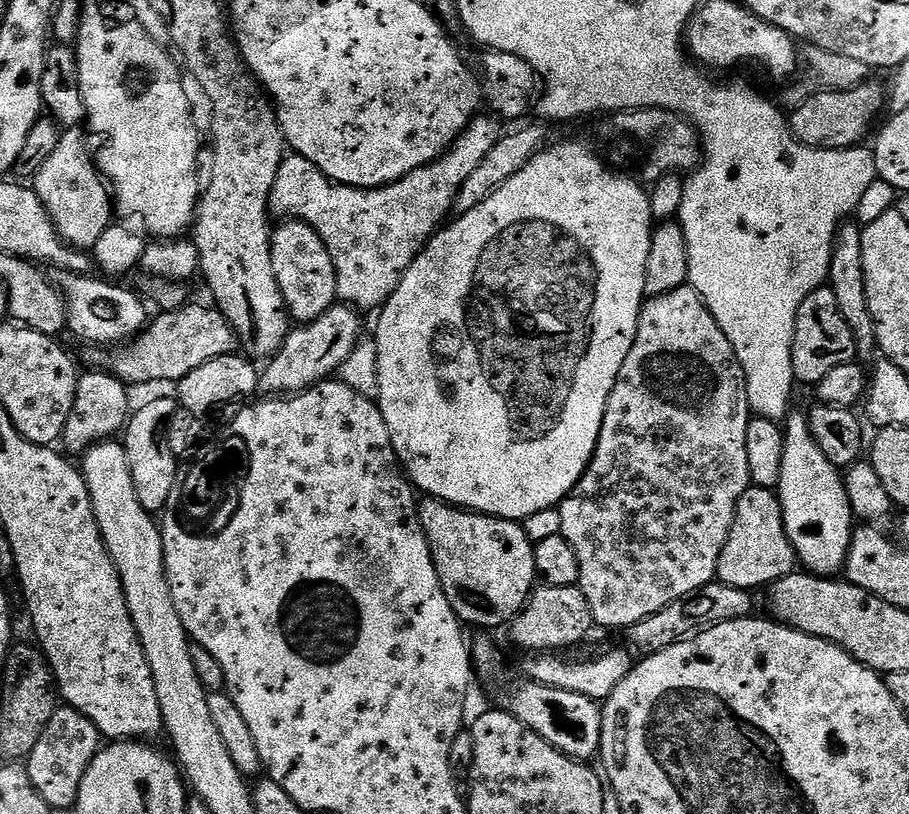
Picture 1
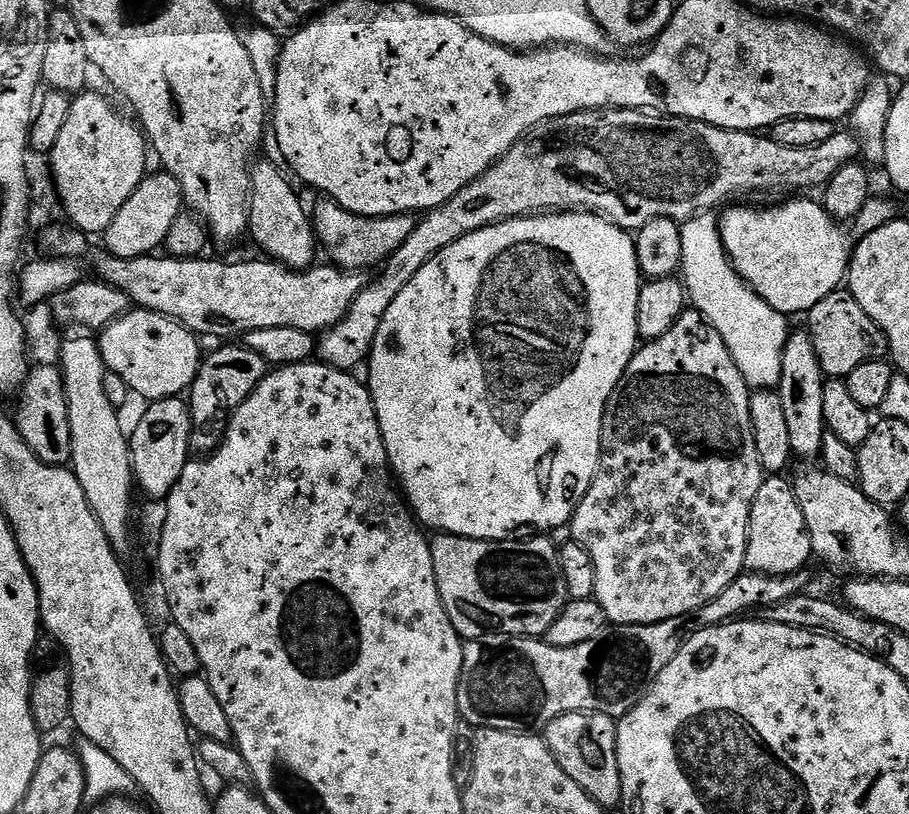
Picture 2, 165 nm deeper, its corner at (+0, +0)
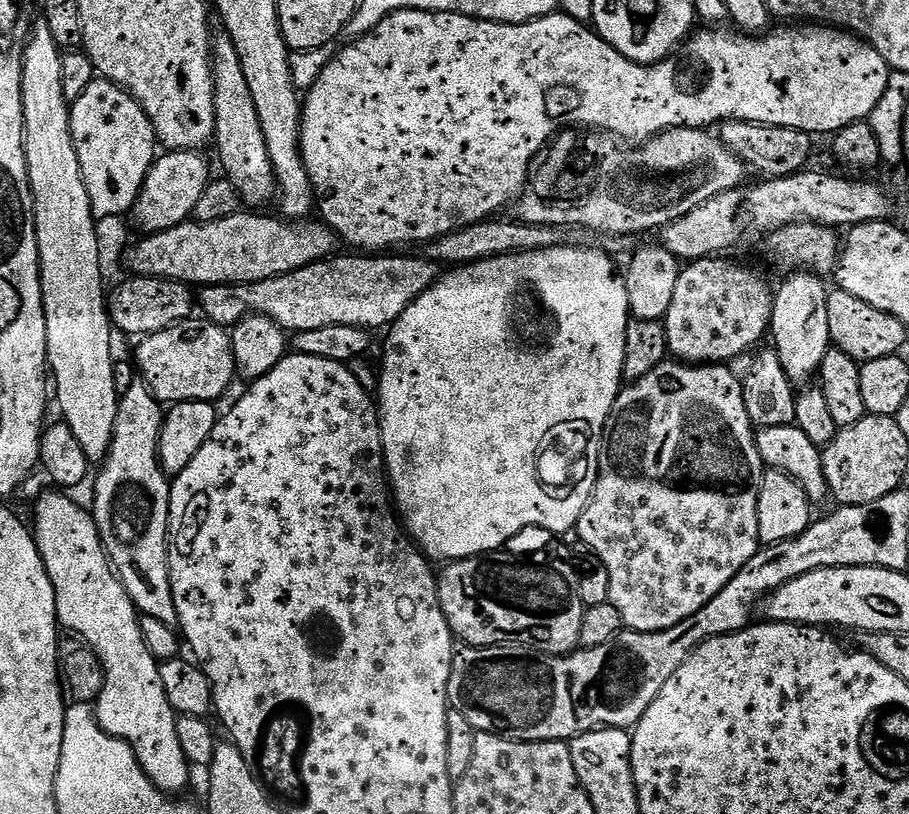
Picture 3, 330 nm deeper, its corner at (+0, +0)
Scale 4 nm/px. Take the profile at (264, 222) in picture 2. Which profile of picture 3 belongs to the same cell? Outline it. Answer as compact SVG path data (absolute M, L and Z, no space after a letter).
M223 30L217 31L212 41L212 97L214 98L214 149L220 155L220 164L224 167L223 175L238 190L241 201L249 209L260 210L263 204L268 204L277 195L276 175L270 162L270 150L266 150L266 134L262 134L262 122L258 122L258 110L254 110L254 94L250 94L250 85L246 82L246 74L242 74L242 62L238 58L238 50L234 50L234 42L230 34Z

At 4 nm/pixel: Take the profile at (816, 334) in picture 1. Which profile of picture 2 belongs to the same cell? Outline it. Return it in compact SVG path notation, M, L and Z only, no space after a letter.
M837 290L826 294L818 306L814 306L806 313L806 331L810 342L814 342L814 354L818 354L818 362L822 366L825 377L847 378L862 362L867 360L883 360L888 356L888 339L886 334L858 306L858 302L847 290Z

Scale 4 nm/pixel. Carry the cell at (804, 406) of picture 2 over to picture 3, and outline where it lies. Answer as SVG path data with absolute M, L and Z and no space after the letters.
M797 271L785 280L788 281L780 289L777 287L772 297L770 339L793 385L804 386L811 381L808 380L811 376L813 379L819 373L822 358L826 358L832 347L830 321L826 315L829 289L824 288L825 281L821 277L811 272Z

